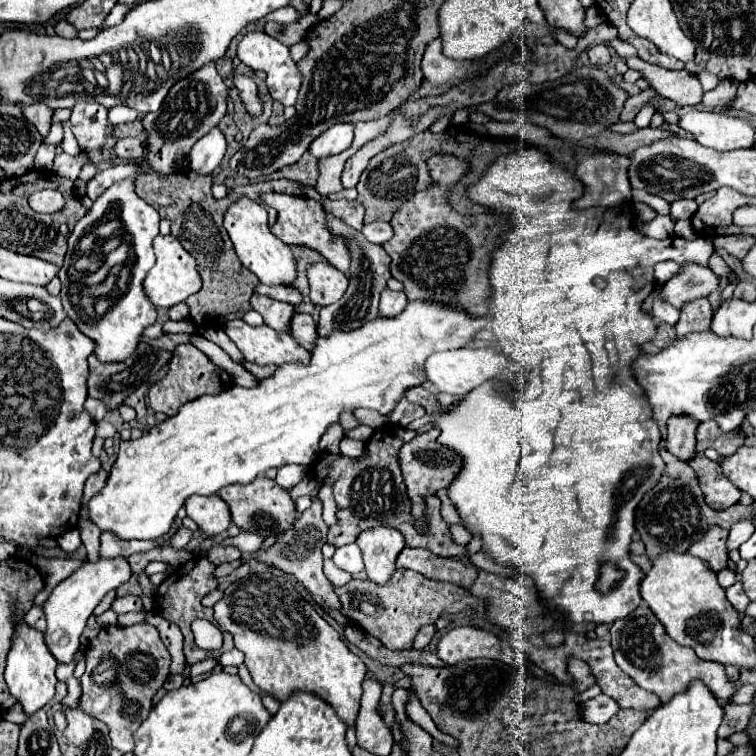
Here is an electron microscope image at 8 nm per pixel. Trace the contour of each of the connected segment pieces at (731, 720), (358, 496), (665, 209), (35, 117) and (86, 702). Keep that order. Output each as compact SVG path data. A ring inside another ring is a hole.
M727 703L723 705L723 723L717 731L719 737L729 737L733 733L739 733L739 731L745 731L749 725L749 719L753 715L753 705L735 705L735 703Z
M387 423L381 429L375 431L375 435L369 439L369 455L365 461L355 463L355 459L349 457L337 457L331 453L321 453L319 459L313 463L313 479L319 481L319 485L323 483L333 483L333 495L335 495L335 503L337 503L337 523L333 523L329 527L329 543L335 547L343 547L353 543L359 533L363 533L365 529L371 527L379 527L379 525L387 525L393 527L397 531L403 533L405 537L405 545L407 547L425 547L437 555L443 557L469 557L467 553L467 545L457 545L451 539L451 531L449 531L449 523L441 517L441 501L439 497L429 497L427 499L427 509L429 509L429 525L427 525L427 535L417 533L417 529L413 527L413 515L411 515L411 501L405 493L405 483L401 477L401 469L399 469L399 449L411 441L417 433L415 431L407 431L399 425Z
M633 191L633 199L635 201L643 201L643 203L647 203L647 205L651 205L659 215L669 215L669 209L671 209L671 205L669 203L665 203L661 197L653 197L653 195L649 195L649 193L641 193L641 191Z
M37 103L37 105L25 105L25 107L21 107L23 109L23 113L25 113L25 117L43 133L43 137L49 133L49 129L51 129L51 117L53 117L53 109L49 109L47 105L41 105L41 103Z
M139 623L131 627L103 627L85 651L85 675L81 677L83 695L79 709L103 721L109 727L113 749L121 753L133 751L133 733L147 719L153 695L169 677L171 655L165 649L157 627Z

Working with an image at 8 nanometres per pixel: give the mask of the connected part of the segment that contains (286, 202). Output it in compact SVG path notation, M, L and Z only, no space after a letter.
M261 193L261 201L277 211L277 223L273 225L271 233L281 239L287 245L301 245L309 247L317 253L323 255L325 261L329 261L335 269L347 273L349 271L349 251L345 249L343 241L337 241L331 233L325 229L325 211L319 201L309 199L309 197L295 197L295 195L285 195L285 193Z

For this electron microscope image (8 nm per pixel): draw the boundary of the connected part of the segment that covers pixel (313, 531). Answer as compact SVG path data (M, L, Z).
M319 497L313 499L311 507L297 519L297 525L293 531L285 533L281 537L281 541L277 541L269 551L257 551L255 557L267 565L273 565L289 575L293 575L297 581L303 583L303 587L317 599L317 603L329 613L329 615L337 615L341 623L347 623L347 617L341 613L341 601L333 591L331 581L325 577L323 573L323 557L321 557L321 547L327 543L327 525L321 517L323 511L323 503Z

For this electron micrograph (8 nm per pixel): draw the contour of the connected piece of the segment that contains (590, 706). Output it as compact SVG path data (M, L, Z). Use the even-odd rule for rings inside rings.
M601 693L601 695L597 695L595 699L589 699L589 701L583 703L583 707L581 707L581 717L583 717L587 723L603 725L603 723L607 723L617 711L619 711L619 705L617 705L611 697L605 697L605 695Z

